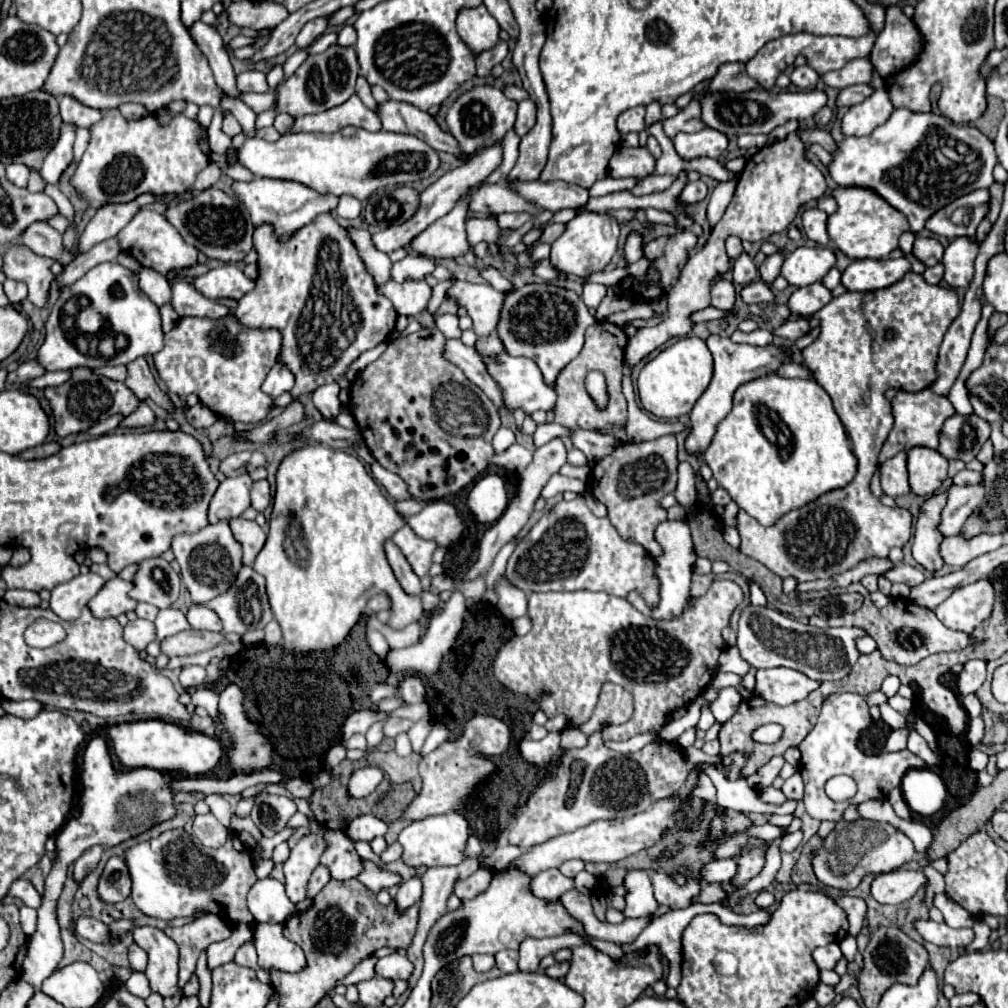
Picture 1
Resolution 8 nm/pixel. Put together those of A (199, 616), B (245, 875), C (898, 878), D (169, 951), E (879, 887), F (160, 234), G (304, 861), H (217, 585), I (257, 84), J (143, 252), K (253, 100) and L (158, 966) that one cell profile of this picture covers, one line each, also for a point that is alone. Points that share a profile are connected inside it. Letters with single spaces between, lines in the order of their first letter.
A
B
C E
D L
F J
G
H
I
K

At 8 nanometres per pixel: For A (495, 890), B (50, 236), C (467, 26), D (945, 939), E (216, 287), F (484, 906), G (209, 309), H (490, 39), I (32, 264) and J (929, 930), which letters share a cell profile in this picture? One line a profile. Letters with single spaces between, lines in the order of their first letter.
A F
B
C H
D J
E
G
I

